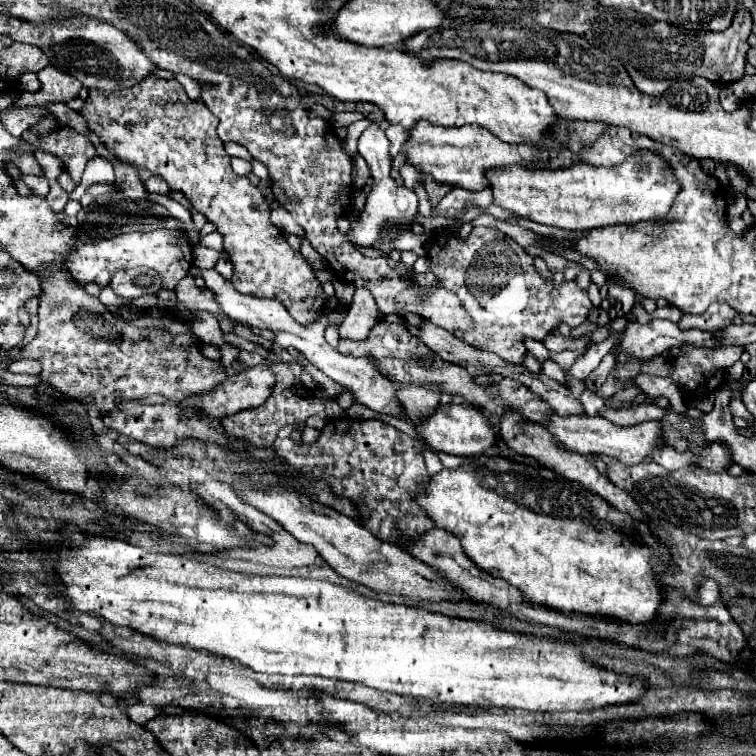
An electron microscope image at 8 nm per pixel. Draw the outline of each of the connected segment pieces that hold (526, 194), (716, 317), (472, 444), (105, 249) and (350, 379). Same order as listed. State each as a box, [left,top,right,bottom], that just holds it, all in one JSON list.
[[490,152,680,230],[678,304,738,332],[422,404,498,458],[66,230,192,290],[190,266,402,416]]

